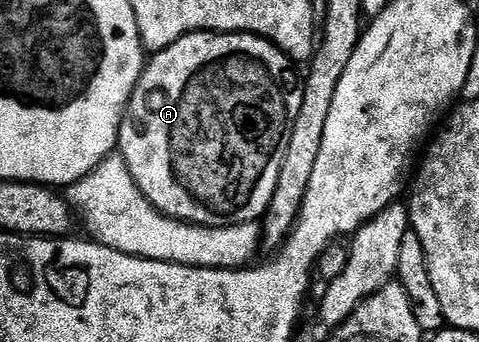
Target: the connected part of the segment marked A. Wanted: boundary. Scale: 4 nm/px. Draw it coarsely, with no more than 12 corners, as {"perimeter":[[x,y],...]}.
{"perimeter":[[256,34],[152,53],[118,153],[193,226],[259,222],[303,87]]}

